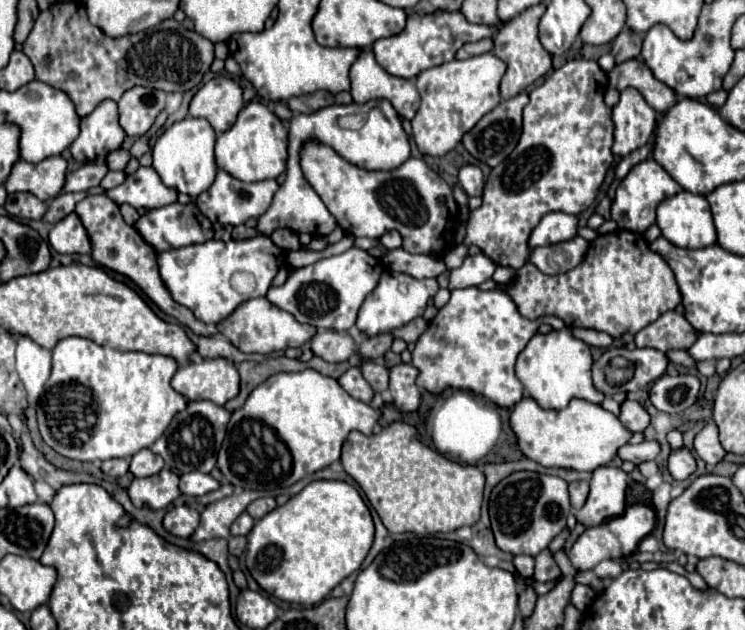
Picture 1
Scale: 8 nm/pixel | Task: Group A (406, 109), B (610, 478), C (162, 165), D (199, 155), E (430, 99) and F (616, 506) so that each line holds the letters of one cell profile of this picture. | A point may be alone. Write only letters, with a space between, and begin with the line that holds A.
A
B F
C D
E

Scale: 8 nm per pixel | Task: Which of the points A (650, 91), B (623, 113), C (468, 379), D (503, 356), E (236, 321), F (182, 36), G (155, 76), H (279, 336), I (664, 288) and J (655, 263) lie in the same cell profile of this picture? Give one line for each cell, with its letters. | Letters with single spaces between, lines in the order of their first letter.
A
B
C D
E H
F G
I J

